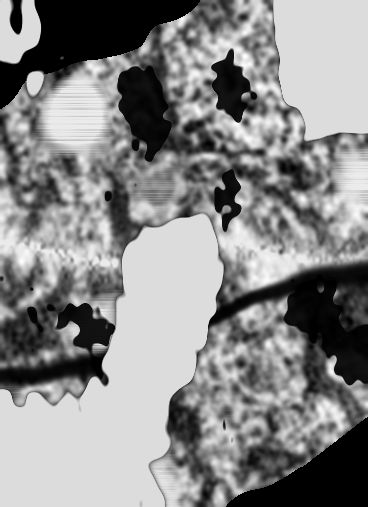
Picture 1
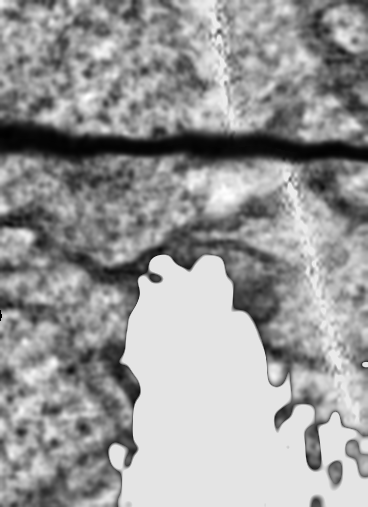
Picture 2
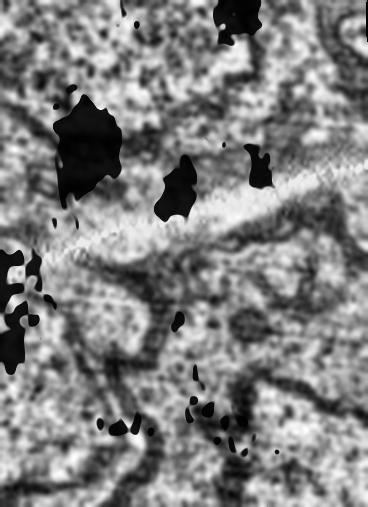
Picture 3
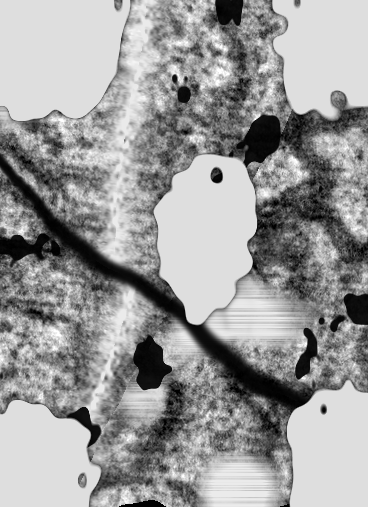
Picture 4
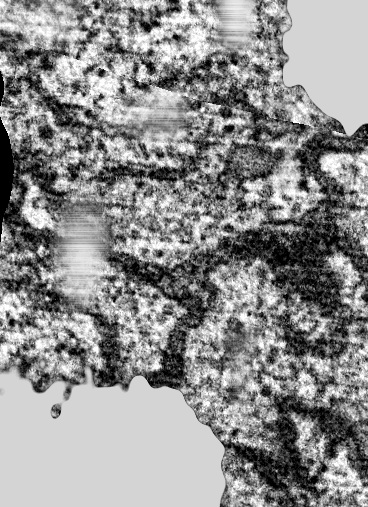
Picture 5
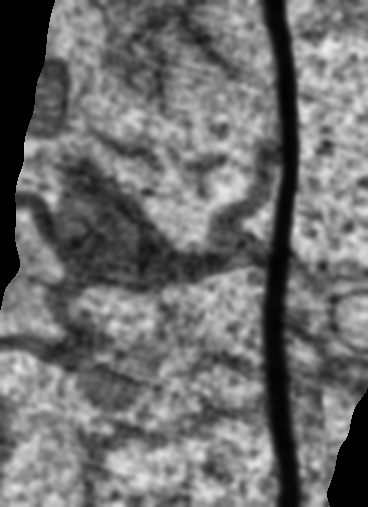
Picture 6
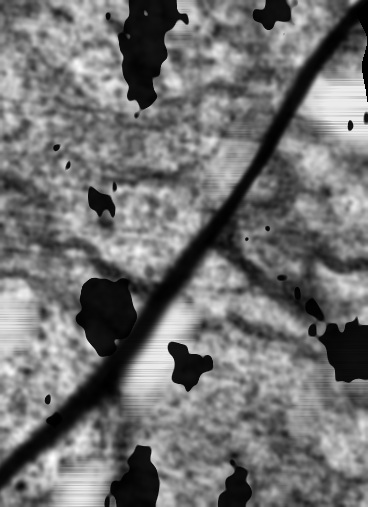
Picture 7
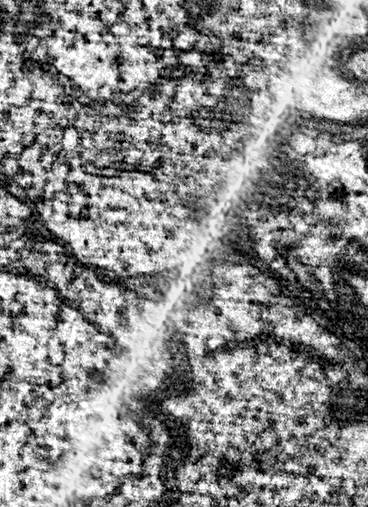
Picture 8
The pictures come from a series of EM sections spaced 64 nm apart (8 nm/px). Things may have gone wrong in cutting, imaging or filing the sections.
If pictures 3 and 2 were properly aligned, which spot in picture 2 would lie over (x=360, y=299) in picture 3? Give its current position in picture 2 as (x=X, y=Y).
(x=355, y=255)

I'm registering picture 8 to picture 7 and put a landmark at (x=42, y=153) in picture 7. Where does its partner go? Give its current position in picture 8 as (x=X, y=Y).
(x=25, y=152)

